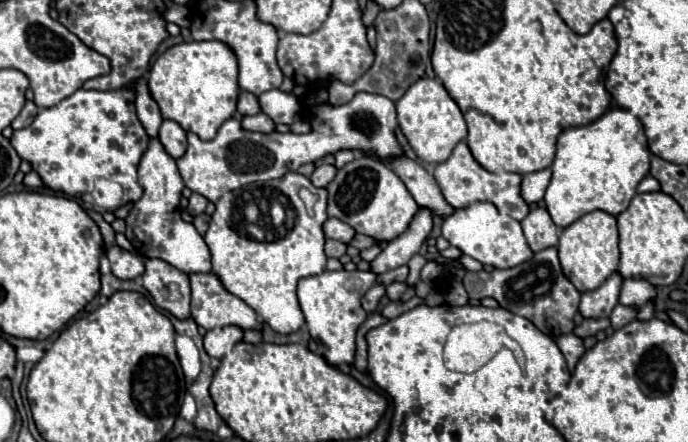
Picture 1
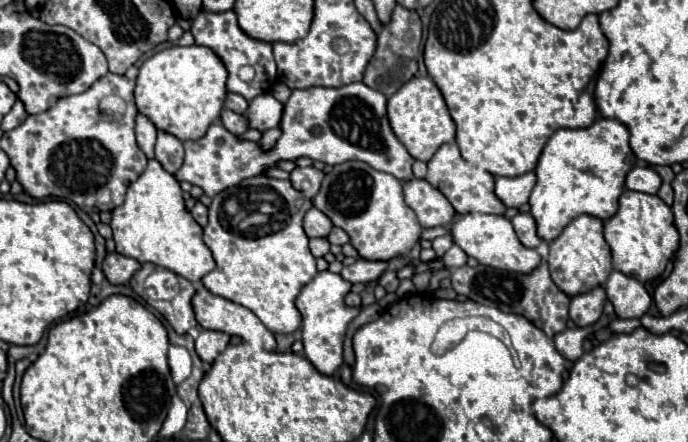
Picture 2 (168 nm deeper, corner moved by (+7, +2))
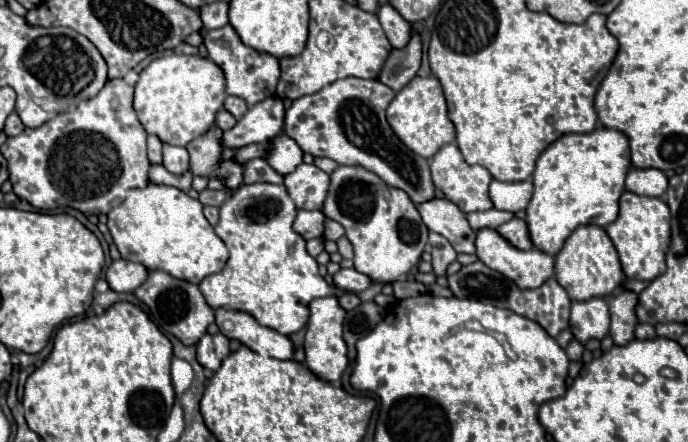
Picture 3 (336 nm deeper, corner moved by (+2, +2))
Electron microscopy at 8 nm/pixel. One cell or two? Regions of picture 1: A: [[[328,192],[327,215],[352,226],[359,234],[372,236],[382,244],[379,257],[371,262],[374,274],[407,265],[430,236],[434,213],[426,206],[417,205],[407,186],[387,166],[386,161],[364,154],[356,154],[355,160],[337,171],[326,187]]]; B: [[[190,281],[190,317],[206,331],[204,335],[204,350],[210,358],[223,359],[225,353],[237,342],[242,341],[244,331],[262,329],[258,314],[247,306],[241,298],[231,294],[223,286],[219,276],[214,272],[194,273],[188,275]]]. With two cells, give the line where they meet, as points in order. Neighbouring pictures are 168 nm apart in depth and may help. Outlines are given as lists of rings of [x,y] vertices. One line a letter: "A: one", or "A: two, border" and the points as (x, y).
A: two, border (420, 207), (399, 235), (382, 244)
B: two, border (244, 330), (238, 325), (230, 323), (215, 326), (206, 331)

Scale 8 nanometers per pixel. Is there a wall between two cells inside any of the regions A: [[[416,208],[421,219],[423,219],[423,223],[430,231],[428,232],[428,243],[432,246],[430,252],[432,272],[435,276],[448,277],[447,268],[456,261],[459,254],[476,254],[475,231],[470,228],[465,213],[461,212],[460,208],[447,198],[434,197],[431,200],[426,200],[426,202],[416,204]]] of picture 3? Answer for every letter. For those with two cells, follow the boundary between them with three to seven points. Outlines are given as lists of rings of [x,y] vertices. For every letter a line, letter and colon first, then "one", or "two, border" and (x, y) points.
A: two, border (430, 231), (440, 233), (449, 242), (457, 255)

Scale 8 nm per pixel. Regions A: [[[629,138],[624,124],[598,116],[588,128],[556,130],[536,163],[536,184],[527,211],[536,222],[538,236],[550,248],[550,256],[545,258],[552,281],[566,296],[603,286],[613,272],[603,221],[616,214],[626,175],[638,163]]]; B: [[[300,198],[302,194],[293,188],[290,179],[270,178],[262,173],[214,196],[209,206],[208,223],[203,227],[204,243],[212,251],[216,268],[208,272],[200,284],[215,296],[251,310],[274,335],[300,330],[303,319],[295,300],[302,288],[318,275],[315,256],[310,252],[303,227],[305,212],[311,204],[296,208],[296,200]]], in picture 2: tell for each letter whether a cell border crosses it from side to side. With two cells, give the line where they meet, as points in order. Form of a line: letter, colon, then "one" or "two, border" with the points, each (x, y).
A: two, border (602, 221), (586, 213), (578, 215), (554, 239), (546, 244)
B: one

